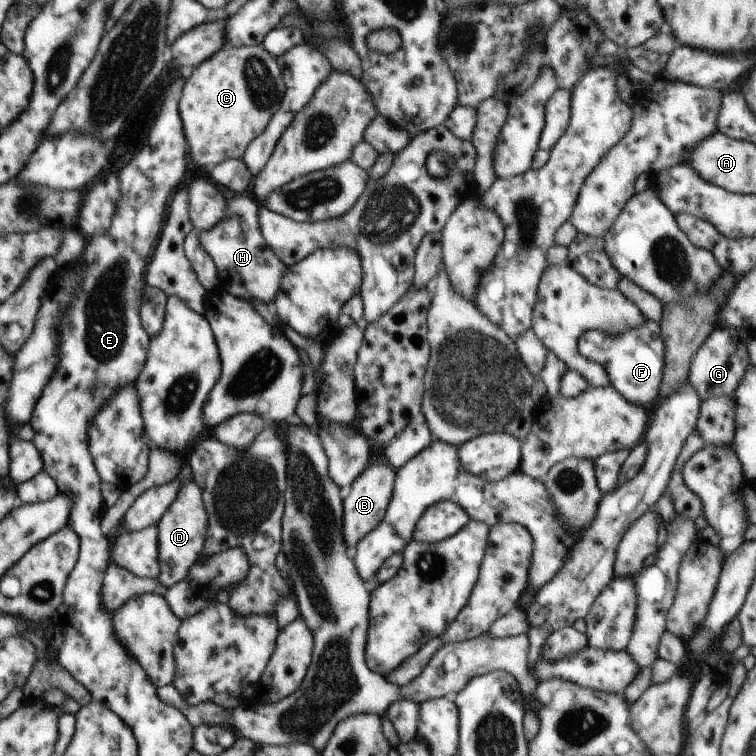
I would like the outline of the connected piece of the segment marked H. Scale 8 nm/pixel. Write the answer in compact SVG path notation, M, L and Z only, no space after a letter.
M239 195L227 200L225 208L225 218L222 221L208 231L198 231L199 244L212 258L219 278L228 278L232 282L226 286L230 295L244 300L253 298L272 305L287 267L262 237L258 223L259 203Z

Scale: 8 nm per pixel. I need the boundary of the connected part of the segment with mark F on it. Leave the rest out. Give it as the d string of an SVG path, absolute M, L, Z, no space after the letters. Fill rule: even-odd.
M647 320L618 335L600 330L590 330L580 336L577 348L587 360L600 364L608 374L611 385L627 402L640 405L650 404L659 394L665 366L665 345L660 337L659 324Z

